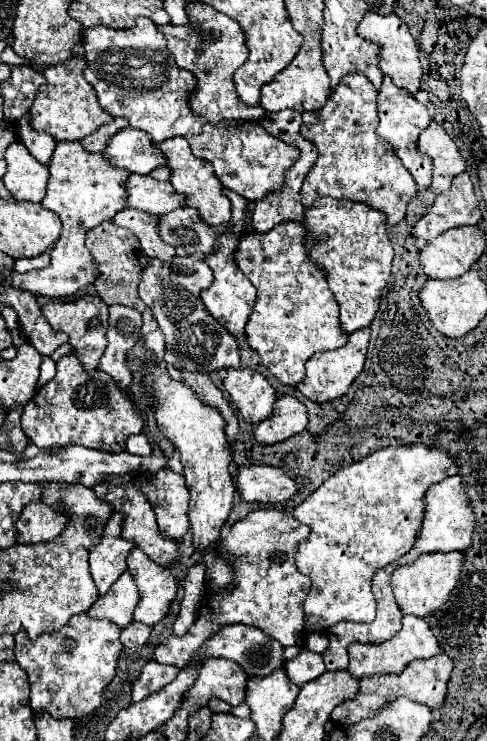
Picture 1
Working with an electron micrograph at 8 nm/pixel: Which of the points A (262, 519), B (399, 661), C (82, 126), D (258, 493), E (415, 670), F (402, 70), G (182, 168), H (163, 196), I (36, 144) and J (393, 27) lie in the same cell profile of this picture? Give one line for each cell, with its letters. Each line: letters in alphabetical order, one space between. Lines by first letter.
A
B
C
D
E
F J
G
H
I

